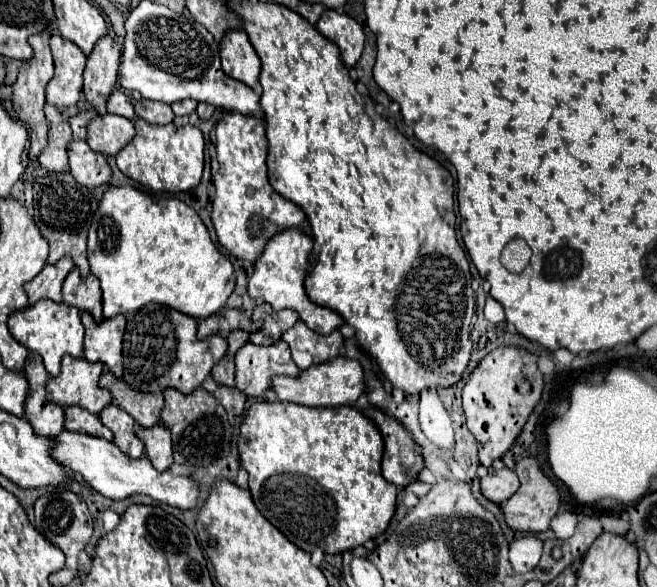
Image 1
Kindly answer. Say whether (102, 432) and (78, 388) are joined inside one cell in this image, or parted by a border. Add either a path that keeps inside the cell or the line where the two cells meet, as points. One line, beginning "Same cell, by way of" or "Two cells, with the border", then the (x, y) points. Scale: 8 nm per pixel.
Two cells, with the border (64, 409), (68, 408), (69, 406), (81, 406), (81, 408), (86, 408), (89, 412), (91, 412), (91, 414), (99, 415)

